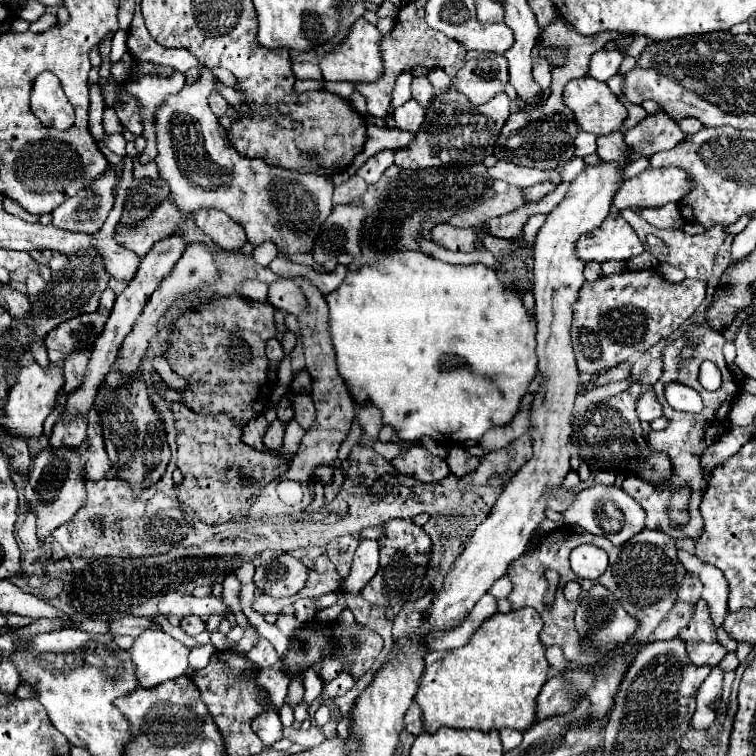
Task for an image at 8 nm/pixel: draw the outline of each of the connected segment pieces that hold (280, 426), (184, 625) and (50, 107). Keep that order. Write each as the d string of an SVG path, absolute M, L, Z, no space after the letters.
M279 419L269 424L269 428L263 438L263 443L270 450L278 450L283 446L283 438L286 425Z
M185 615L181 619L181 629L187 633L187 635L197 635L201 631L205 631L205 621L197 615Z
M39 73L31 91L31 111L45 127L69 129L75 121L71 103L65 103L65 93L57 75Z

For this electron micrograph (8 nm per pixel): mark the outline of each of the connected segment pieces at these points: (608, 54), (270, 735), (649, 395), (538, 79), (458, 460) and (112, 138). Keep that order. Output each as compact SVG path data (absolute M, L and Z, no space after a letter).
M601 49L601 51L593 53L593 57L591 57L589 75L595 77L597 81L607 81L609 77L617 75L621 61L623 61L623 53L621 51Z
M265 711L261 713L253 723L251 723L253 731L261 737L261 741L265 745L273 745L275 741L283 739L283 725L281 719L275 711Z
M653 389L647 391L647 393L643 393L641 399L637 401L637 415L639 415L641 421L649 421L649 423L663 415L663 407L661 407L661 403L657 401Z
M541 57L533 63L533 79L539 87L543 89L549 89L549 83L551 83L551 73L549 73L549 67L545 67L545 63L541 61Z
M455 445L455 447L449 449L449 455L447 455L445 461L447 461L451 473L457 475L457 477L469 475L469 473L471 473L473 469L477 469L477 465L479 465L479 459L473 457L473 455L469 455L469 453L467 453L463 447L459 447L459 445Z
M115 133L115 135L105 135L105 143L107 143L107 147L115 153L115 155L119 155L119 157L125 157L125 137L121 135L121 133Z

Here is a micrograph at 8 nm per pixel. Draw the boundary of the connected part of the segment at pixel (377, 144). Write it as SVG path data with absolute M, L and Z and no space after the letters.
M367 121L367 141L363 151L353 159L353 163L349 165L349 173L353 175L371 155L383 151L383 149L401 149L411 145L415 139L415 133L403 131L403 129L379 129L377 125L373 125L371 121Z

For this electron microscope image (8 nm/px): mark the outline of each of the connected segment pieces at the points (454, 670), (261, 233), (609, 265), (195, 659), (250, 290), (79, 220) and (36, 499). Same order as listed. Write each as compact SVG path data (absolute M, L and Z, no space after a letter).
M515 609L511 613L497 613L497 617L489 617L481 629L473 635L473 641L461 649L427 653L423 657L425 669L421 675L421 685L415 695L423 711L423 725L427 733L437 733L441 727L451 729L477 729L477 731L501 731L505 727L517 729L525 733L537 721L537 695L547 681L549 663L545 659L545 645L539 641L541 633L541 617L537 617L535 609Z
M203 67L195 83L185 83L177 95L167 97L157 109L155 127L159 155L155 163L159 175L167 179L171 187L173 201L185 215L199 209L225 211L243 227L247 243L253 247L271 241L281 255L309 253L313 249L315 231L321 229L333 209L331 177L269 167L263 159L239 157L227 139L227 129L215 119L207 103L209 95L217 93L217 85L219 79L209 67Z
M606 261L601 264L603 275L612 275L615 273L622 273L627 270L627 263L624 261Z
M211 642L205 645L193 647L188 657L189 668L193 671L197 671L206 667L209 663L211 655L213 655L215 651L216 650Z
M247 281L243 287L241 287L241 293L253 301L259 301L259 303L265 303L270 305L269 299L267 299L267 285L265 283L259 283L259 281Z
M109 165L97 183L83 189L75 197L69 197L51 213L51 225L67 231L95 233L105 223L113 207L113 185L115 169Z
M45 449L35 457L31 475L31 513L37 517L37 537L45 539L61 523L69 521L87 501L85 491L85 449Z

